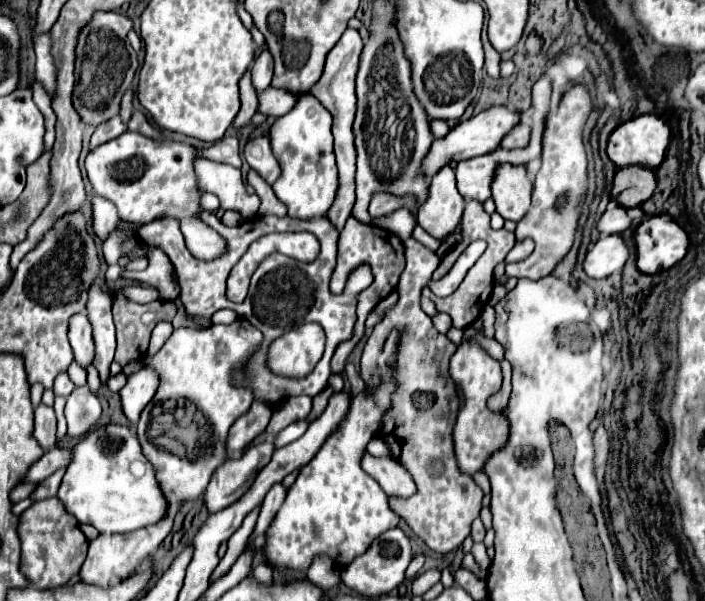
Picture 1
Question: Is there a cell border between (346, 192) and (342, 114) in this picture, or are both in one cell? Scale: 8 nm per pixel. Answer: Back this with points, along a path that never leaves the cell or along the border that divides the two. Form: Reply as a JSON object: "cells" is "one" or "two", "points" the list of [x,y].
{"cells":"one","points":[[348,153]]}

